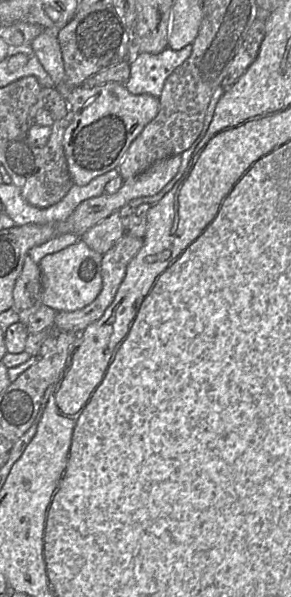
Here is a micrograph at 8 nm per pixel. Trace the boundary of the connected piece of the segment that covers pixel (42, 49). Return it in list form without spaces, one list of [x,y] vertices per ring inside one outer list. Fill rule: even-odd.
[[[44,29],[31,43],[34,54],[51,77],[54,87],[65,79],[64,63],[57,32],[58,30],[55,29]]]

